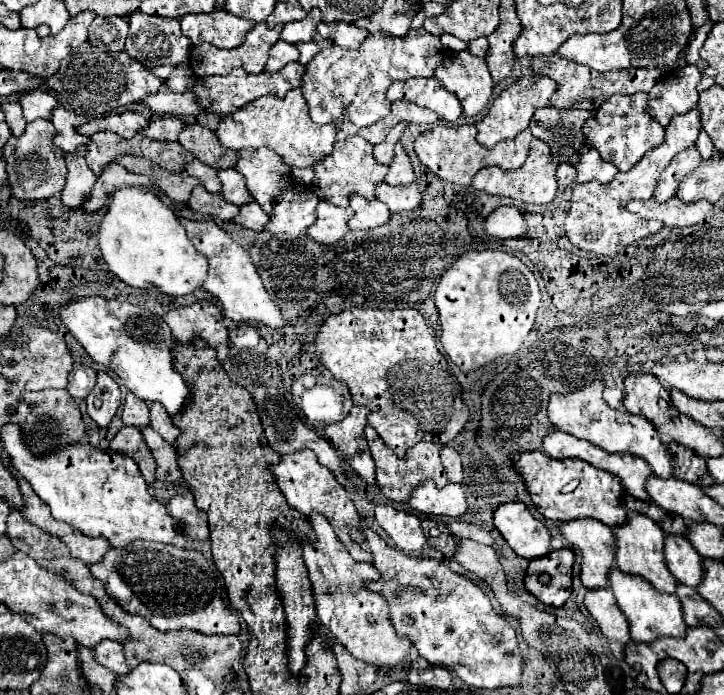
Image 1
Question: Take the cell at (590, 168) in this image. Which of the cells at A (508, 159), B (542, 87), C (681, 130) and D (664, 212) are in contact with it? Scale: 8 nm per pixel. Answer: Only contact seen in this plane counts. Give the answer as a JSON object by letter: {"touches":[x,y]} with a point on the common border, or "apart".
{"A":"apart","B":"apart","C":{"touches":[600,181]},"D":"apart"}

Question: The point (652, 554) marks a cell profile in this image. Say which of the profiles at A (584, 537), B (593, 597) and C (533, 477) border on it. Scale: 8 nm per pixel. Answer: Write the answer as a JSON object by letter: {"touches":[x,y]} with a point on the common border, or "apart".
{"A":{"touches":[615,545]},"B":"apart","C":{"touches":[624,523]}}

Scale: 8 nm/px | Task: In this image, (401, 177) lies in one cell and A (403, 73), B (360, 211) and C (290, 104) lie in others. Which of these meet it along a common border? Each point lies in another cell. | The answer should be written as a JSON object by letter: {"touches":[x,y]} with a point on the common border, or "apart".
{"A":"apart","B":"apart","C":"apart"}

